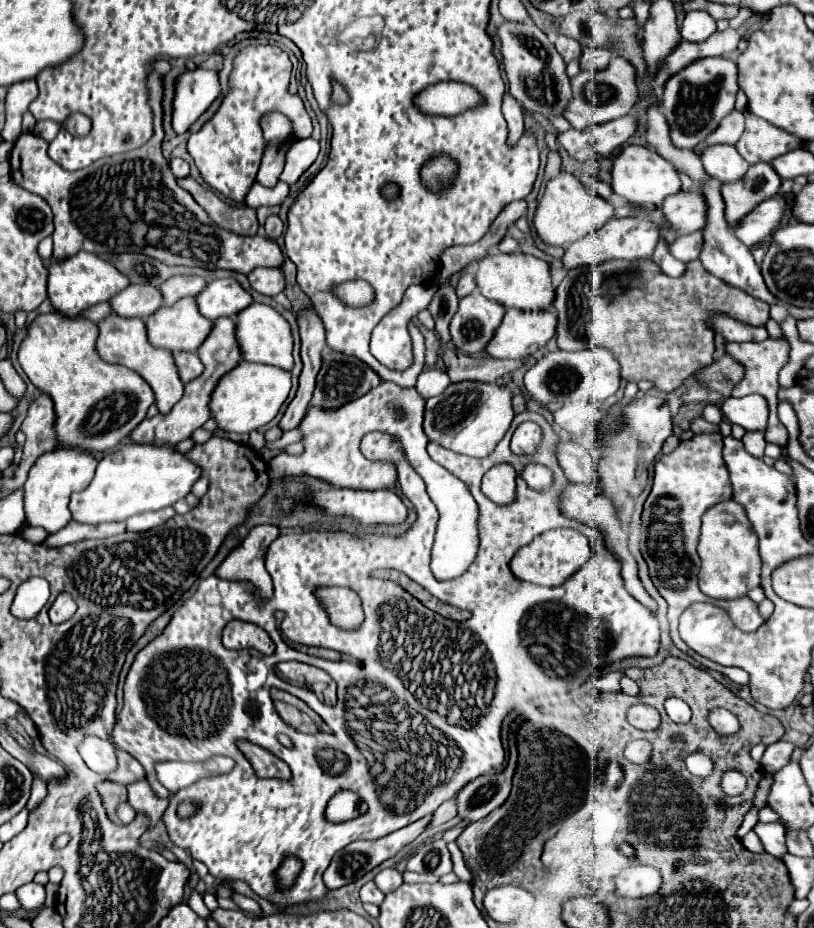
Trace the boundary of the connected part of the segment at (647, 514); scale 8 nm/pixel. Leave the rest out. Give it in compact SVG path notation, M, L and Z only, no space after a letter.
M702 433L694 435L688 441L680 441L676 451L670 455L662 455L654 465L654 481L652 491L644 503L642 511L642 557L648 563L650 579L658 593L668 603L668 623L670 623L670 637L674 645L694 657L698 663L702 663L708 669L716 669L722 675L726 675L730 681L738 685L748 683L748 673L744 669L736 667L722 667L714 661L708 661L700 655L696 655L678 635L676 623L682 611L688 607L688 603L694 601L708 601L714 603L714 599L706 597L698 589L698 563L700 557L696 553L698 537L700 537L700 517L706 509L712 505L726 501L732 497L732 489L728 487L728 473L724 471L724 461L720 455L722 447L722 433Z

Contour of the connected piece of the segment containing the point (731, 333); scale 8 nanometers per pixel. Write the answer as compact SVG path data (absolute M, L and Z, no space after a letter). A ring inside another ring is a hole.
M716 319L712 327L716 333L722 333L726 341L764 341L768 339L768 331L764 325L744 327L740 323L732 323L732 319Z

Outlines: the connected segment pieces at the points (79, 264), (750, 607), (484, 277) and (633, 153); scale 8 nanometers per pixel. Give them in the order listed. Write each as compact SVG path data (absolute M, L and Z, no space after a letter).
M80 251L74 257L64 261L56 261L48 269L48 297L54 309L64 313L66 317L78 317L88 307L102 301L110 301L116 293L120 293L128 285L130 285L130 279L122 275L114 265L86 251Z
M740 597L740 599L728 599L728 601L716 601L718 607L728 609L732 615L734 623L742 625L742 631L756 631L758 625L762 625L762 617L758 613L758 605L750 597Z
M498 253L486 255L476 265L476 287L486 299L492 299L504 307L516 307L522 311L540 311L552 307L554 285L550 277L550 267L542 259L536 259L526 253Z
M628 145L624 147L612 167L612 191L624 197L632 205L644 205L644 207L658 207L668 195L674 195L680 191L680 177L678 171L670 161L660 157L658 153L650 151L644 145Z

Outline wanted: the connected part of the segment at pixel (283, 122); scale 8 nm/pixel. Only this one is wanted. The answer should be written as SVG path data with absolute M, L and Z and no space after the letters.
M273 111L264 115L262 119L262 129L264 129L264 157L262 165L258 171L258 183L264 187L274 187L278 183L278 177L284 169L284 157L286 151L292 147L296 141L292 137L292 121L282 115L282 113Z

